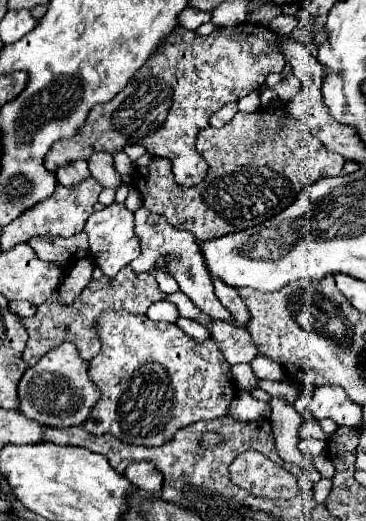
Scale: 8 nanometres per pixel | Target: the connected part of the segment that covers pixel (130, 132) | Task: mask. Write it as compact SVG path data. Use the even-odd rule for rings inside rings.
M239 23L237 27L221 27L211 35L203 37L195 31L177 25L175 33L171 33L171 37L163 41L163 45L159 45L159 53L155 53L155 57L151 57L151 61L147 61L147 65L143 65L139 73L135 73L135 77L123 87L123 91L119 91L111 101L99 103L91 109L83 129L75 137L55 141L55 145L51 145L45 159L45 169L53 173L59 165L67 165L77 159L87 159L99 151L115 155L125 145L143 145L151 155L167 157L173 163L173 175L181 187L193 187L201 183L207 175L207 163L195 149L197 133L209 125L209 117L217 109L221 109L225 103L239 101L251 91L263 87L267 75L281 73L283 67L285 57L277 47L277 35L269 27Z

